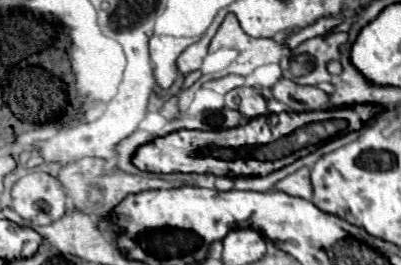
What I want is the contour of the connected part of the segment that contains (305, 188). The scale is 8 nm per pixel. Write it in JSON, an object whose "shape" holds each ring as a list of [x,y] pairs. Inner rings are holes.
{"shape":[[[301,168],[293,174],[289,174],[287,178],[279,180],[273,190],[281,190],[289,196],[299,196],[299,198],[305,198],[305,200],[311,200],[313,196],[313,188],[311,188],[311,178],[309,178],[311,170],[309,168]]]}

